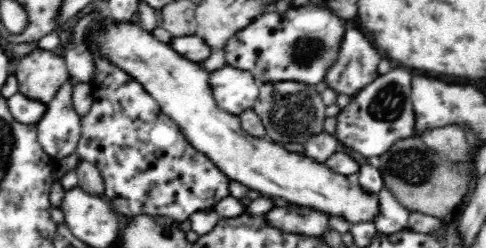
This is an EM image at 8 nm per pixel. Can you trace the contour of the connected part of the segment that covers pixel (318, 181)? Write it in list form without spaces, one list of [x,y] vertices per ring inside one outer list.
[[[100,16],[100,19],[93,19],[86,27],[83,38],[88,49],[95,48],[112,65],[122,69],[130,77],[134,77],[134,80],[144,87],[144,91],[152,95],[152,98],[160,105],[161,111],[180,127],[188,142],[196,150],[211,158],[212,162],[230,180],[238,180],[246,188],[258,190],[260,194],[265,194],[265,196],[280,196],[294,205],[314,209],[328,215],[329,218],[346,219],[350,226],[360,224],[360,222],[375,222],[375,218],[381,211],[378,192],[366,192],[360,186],[357,175],[344,176],[328,168],[326,163],[310,158],[306,154],[301,155],[301,153],[288,151],[284,146],[273,143],[266,138],[248,135],[242,129],[238,115],[218,108],[209,83],[209,72],[202,63],[192,62],[172,49],[168,43],[159,42],[155,35],[148,32],[146,28],[142,28],[139,22],[132,20],[118,22],[111,16]]]

